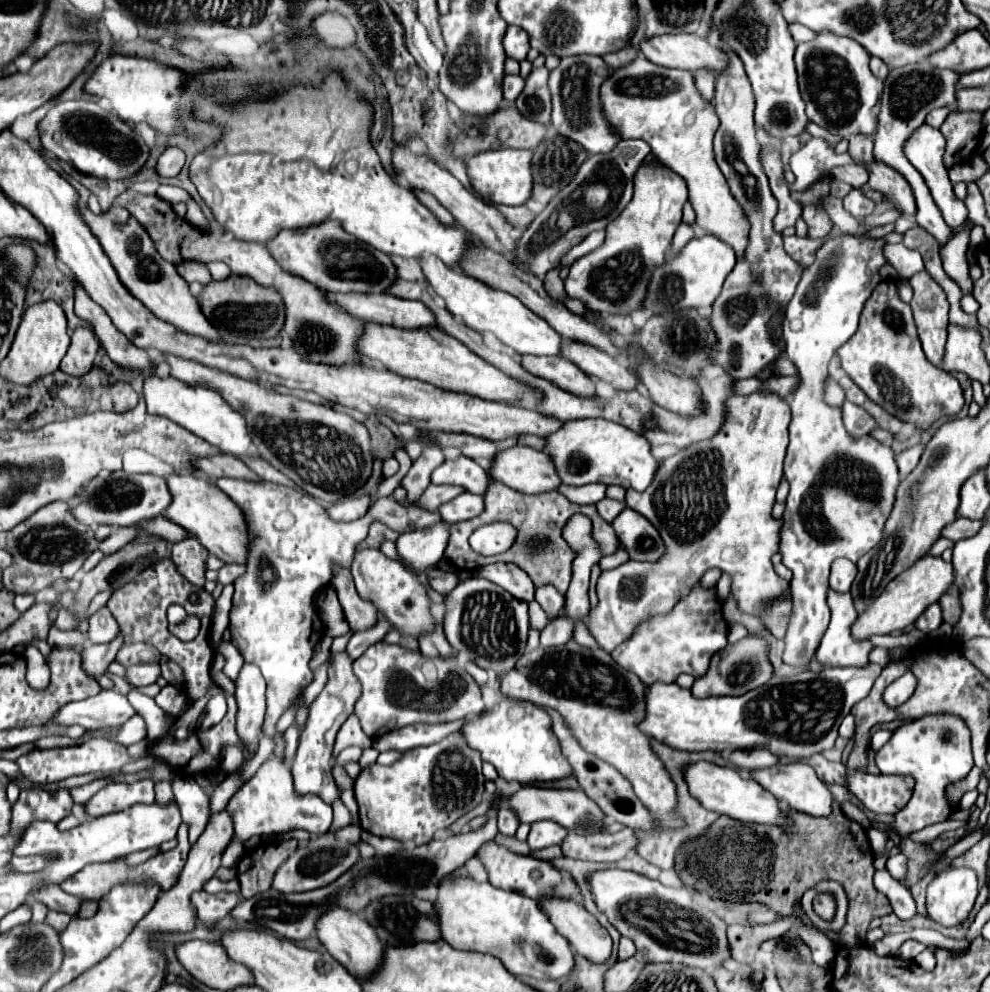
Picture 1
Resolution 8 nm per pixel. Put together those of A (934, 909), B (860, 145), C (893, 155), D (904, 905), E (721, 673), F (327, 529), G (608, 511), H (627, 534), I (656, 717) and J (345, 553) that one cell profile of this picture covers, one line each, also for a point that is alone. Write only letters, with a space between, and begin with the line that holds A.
A
B
C
D
E
F J
G
H
I

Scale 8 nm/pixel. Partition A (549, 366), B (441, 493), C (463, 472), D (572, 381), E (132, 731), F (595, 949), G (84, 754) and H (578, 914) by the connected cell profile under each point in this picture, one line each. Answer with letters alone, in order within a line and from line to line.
A D
B
C
E
F H
G

